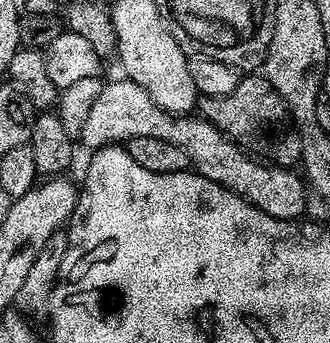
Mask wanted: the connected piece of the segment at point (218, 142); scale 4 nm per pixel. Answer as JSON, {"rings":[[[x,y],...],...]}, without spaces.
{"rings":[[[127,78],[119,79],[113,84],[105,83],[98,98],[94,98],[94,106],[90,106],[90,115],[86,117],[86,123],[78,137],[79,143],[84,143],[88,150],[120,146],[134,138],[166,138],[174,142],[174,146],[182,146],[182,150],[186,150],[191,167],[201,176],[226,186],[242,199],[249,200],[258,210],[279,220],[299,221],[305,215],[308,188],[297,173],[297,177],[295,176],[292,168],[261,162],[236,141],[219,132],[203,116],[173,115],[159,108],[154,98],[150,98],[150,94],[142,90],[142,86]]]}

